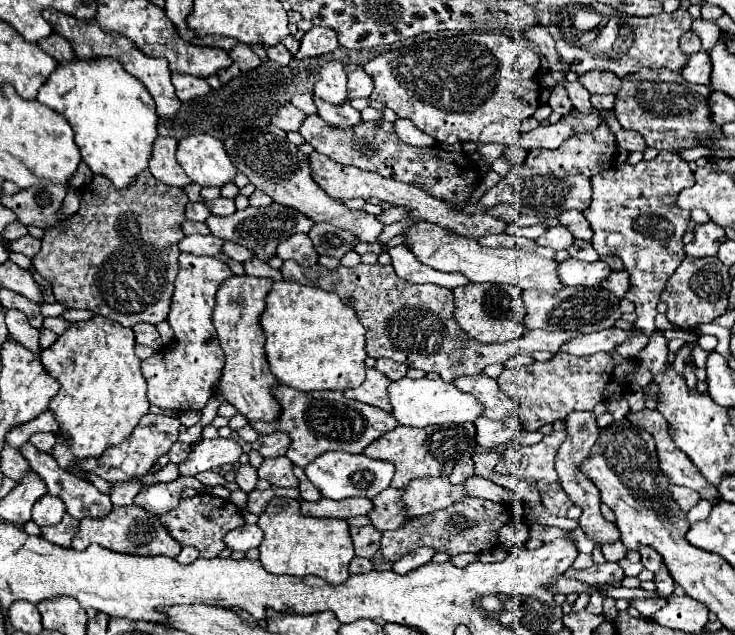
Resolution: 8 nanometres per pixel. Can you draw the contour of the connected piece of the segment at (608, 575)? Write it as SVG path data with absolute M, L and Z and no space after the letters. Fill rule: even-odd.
M602 563L602 565L592 565L590 569L584 571L570 567L566 571L566 577L576 577L578 581L584 583L616 583L624 579L624 571L620 569L618 563Z

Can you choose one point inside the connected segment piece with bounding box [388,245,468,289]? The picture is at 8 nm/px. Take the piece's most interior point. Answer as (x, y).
(408, 266)

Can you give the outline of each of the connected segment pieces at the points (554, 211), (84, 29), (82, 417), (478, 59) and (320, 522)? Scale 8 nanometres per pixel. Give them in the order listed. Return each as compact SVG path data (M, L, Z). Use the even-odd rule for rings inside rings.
M602 123L596 131L576 133L564 141L558 149L534 149L528 153L524 163L514 167L498 185L494 185L482 197L484 207L498 203L510 203L518 213L534 215L540 219L558 219L564 211L578 209L586 211L592 201L590 177L616 165L616 137Z
M50 9L50 11L52 11L50 15L48 15L48 11L44 11L44 19L52 25L54 33L58 33L58 35L62 35L64 39L70 41L70 45L72 45L72 49L74 49L74 53L76 53L78 59L84 59L84 61L92 61L92 59L100 59L100 57L116 59L130 75L134 75L134 77L150 91L152 99L156 101L156 109L158 109L158 115L160 115L160 117L170 119L170 117L174 117L174 115L180 111L182 103L180 103L180 99L178 99L176 93L174 93L174 85L170 83L168 61L164 61L164 59L152 59L152 57L140 53L140 51L136 49L136 45L132 45L132 41L128 41L128 39L124 39L124 37L120 37L120 35L104 33L104 31L96 25L96 21L90 21L90 23L86 23L86 21L76 21L74 17L68 17L66 13L60 13L60 11L54 11L54 9Z
M96 315L90 321L72 323L70 329L66 329L48 349L42 349L40 353L40 361L46 373L60 383L60 391L50 399L48 405L48 411L52 411L58 421L56 443L50 455L62 469L72 471L78 477L82 477L84 471L78 469L76 461L86 461L90 457L100 459L106 449L120 445L134 431L140 417L150 413L150 403L146 399L146 381L140 373L140 359L134 353L134 343L136 341L132 329Z
M470 33L456 37L428 39L410 47L392 49L364 65L374 81L372 99L382 101L398 117L410 119L420 131L434 137L438 143L520 143L520 123L534 115L540 101L540 55L528 47L524 39L514 39L504 33Z
M276 497L268 503L260 515L258 527L264 531L264 543L260 549L260 563L274 575L318 575L330 585L340 585L350 577L348 565L354 559L354 545L350 529L344 519L316 519L300 515L296 499Z

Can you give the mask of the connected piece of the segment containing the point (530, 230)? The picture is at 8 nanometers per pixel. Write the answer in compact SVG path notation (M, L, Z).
M538 223L538 225L532 225L532 227L516 227L516 225L508 225L506 231L512 233L512 235L522 235L522 237L538 239L544 231L548 231L548 225L544 225L544 223Z

